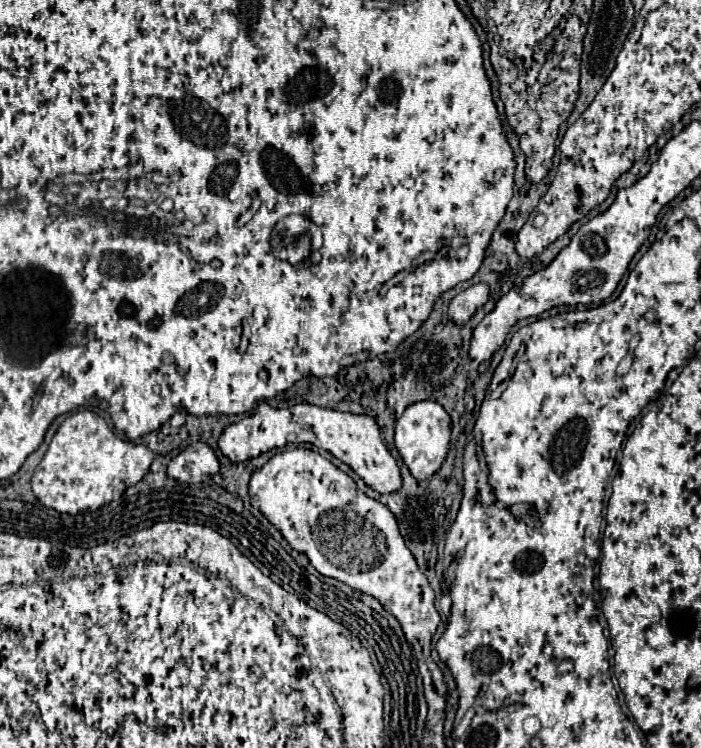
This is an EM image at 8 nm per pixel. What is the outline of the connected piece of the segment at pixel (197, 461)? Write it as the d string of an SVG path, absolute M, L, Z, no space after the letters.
M192 443L168 465L168 477L182 483L202 483L220 471L216 453L206 443Z

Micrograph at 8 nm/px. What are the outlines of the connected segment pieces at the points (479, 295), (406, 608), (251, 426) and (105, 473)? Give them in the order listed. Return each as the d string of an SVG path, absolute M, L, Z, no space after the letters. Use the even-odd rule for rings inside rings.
M478 283L460 295L456 295L448 305L448 321L454 325L466 325L472 315L490 301L490 287L486 283Z
M306 447L276 453L262 469L258 469L250 479L250 501L252 507L260 509L284 535L292 549L310 559L316 571L324 577L338 579L356 591L374 595L382 607L398 619L424 679L424 695L428 701L426 727L436 731L442 729L446 683L442 669L430 657L430 641L440 623L440 615L434 609L434 591L406 547L390 509L364 495L346 473ZM356 537L362 537L362 543L356 547L354 555L352 543Z
M262 403L258 407L256 415L246 417L240 423L228 425L224 429L218 445L220 445L220 451L232 463L244 463L270 449L286 447L288 443L294 443L294 445L310 443L314 447L330 451L336 459L350 465L354 469L354 473L358 473L360 479L378 493L394 493L402 485L396 459L388 453L386 445L382 443L376 421L368 415L342 413L342 411L314 407L308 403L294 405L288 409L272 409L270 405Z
M83 410L74 412L60 425L32 477L38 501L68 515L96 511L114 501L114 497L136 485L150 471L154 461L154 453L146 445L118 439L102 417L91 410Z

